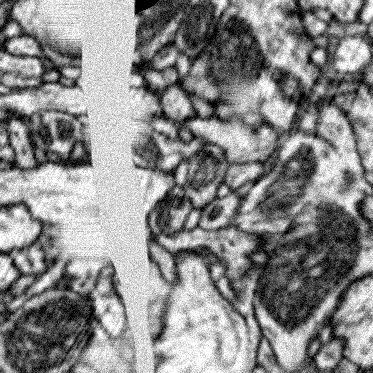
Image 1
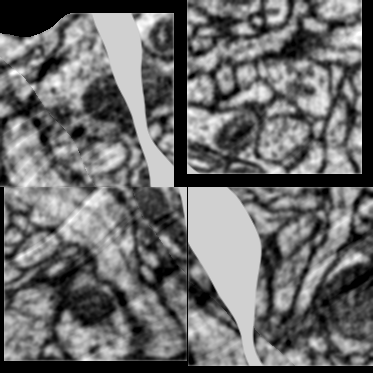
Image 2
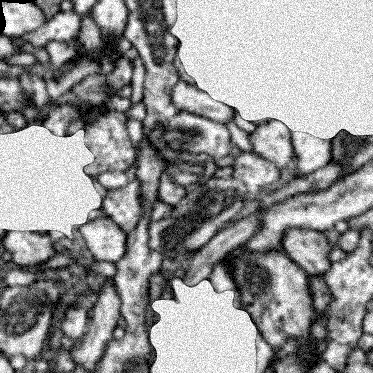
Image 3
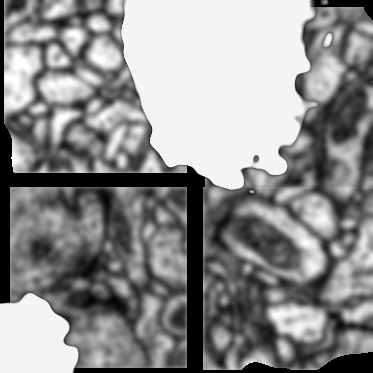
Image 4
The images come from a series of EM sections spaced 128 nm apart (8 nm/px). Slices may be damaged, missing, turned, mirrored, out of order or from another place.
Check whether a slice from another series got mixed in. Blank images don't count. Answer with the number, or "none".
none

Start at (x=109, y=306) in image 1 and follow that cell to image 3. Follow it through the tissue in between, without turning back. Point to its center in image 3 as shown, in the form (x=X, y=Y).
(x=106, y=314)

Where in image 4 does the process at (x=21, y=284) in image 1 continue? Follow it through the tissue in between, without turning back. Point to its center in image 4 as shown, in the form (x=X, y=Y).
(x=75, y=40)

